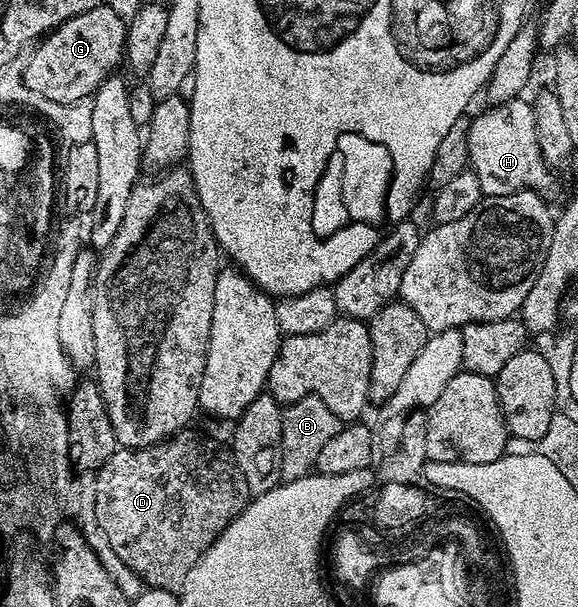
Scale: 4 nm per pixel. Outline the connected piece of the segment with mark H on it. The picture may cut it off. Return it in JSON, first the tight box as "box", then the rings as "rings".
{"box":[469,97,551,196],"rings":[[[518,97],[506,103],[490,106],[488,109],[490,111],[483,112],[469,125],[469,167],[477,174],[482,196],[506,195],[528,190],[538,193],[548,192],[551,168],[545,162],[545,157],[539,147],[532,102],[528,98],[525,100],[525,97]]]}

